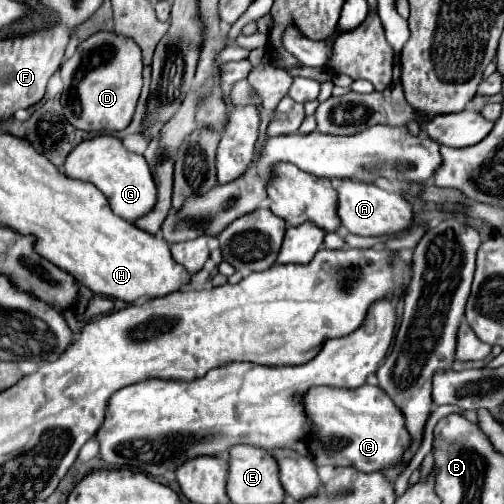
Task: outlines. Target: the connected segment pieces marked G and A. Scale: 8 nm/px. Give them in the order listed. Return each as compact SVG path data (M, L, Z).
M96 136L92 140L84 140L82 144L78 144L70 152L64 164L64 170L68 178L90 182L100 192L104 192L112 210L124 220L134 222L136 218L142 218L144 214L148 214L156 204L158 192L144 156L138 156L126 150L124 144L114 136Z
M352 178L338 180L336 186L338 192L338 218L342 222L342 228L346 228L350 234L358 236L382 236L382 234L394 234L400 230L410 228L412 224L412 204L402 198L400 194L382 190L374 184L358 182Z

